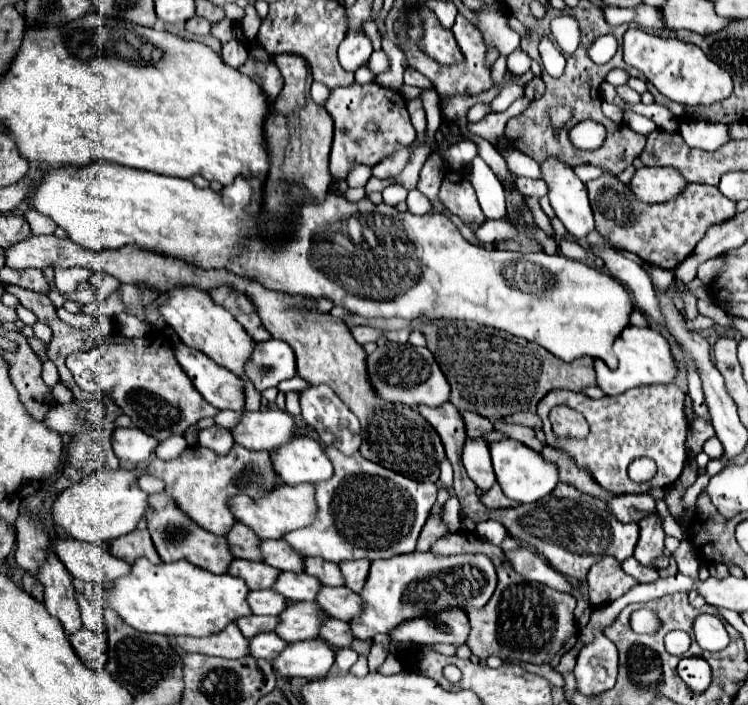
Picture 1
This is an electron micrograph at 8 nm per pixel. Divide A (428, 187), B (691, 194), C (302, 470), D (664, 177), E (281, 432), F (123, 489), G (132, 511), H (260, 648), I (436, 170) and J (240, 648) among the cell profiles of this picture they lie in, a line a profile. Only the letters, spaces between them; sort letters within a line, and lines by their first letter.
A I
B
C
D
E
F G
H
J

